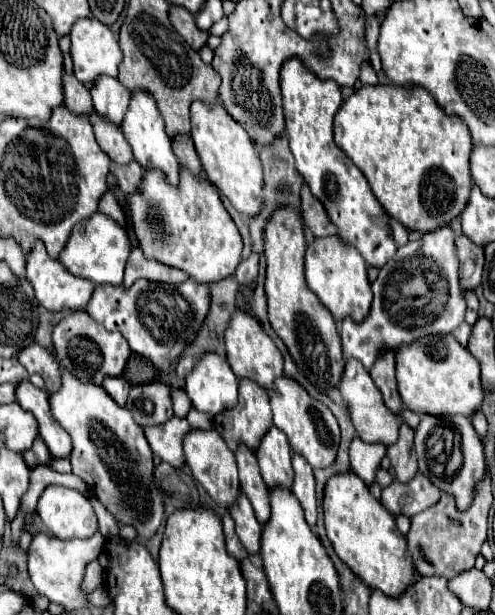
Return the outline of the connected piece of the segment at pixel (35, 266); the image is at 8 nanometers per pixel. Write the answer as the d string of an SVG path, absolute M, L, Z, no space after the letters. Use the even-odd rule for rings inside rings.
M35 241L31 253L27 253L27 281L33 285L37 301L49 311L81 311L93 293L93 283L71 275L57 259L47 257L47 249L43 249L41 241Z

